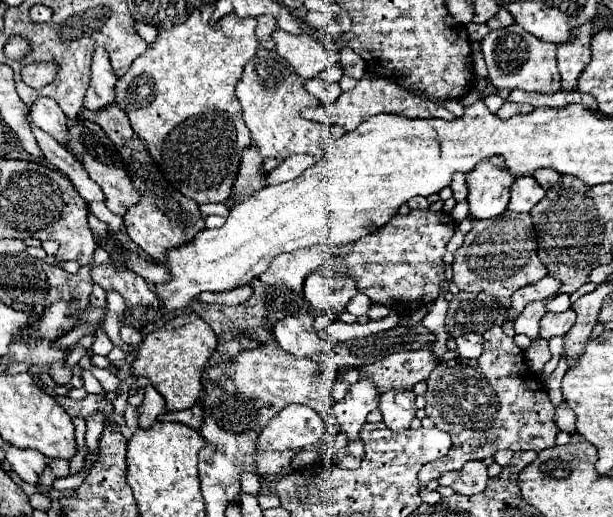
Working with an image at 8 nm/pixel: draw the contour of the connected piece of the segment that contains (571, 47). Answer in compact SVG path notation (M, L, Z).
M585 23L577 29L575 37L563 45L557 47L557 59L559 59L559 71L561 71L561 89L577 89L579 73L589 65L591 61L591 41L593 37L593 25Z

